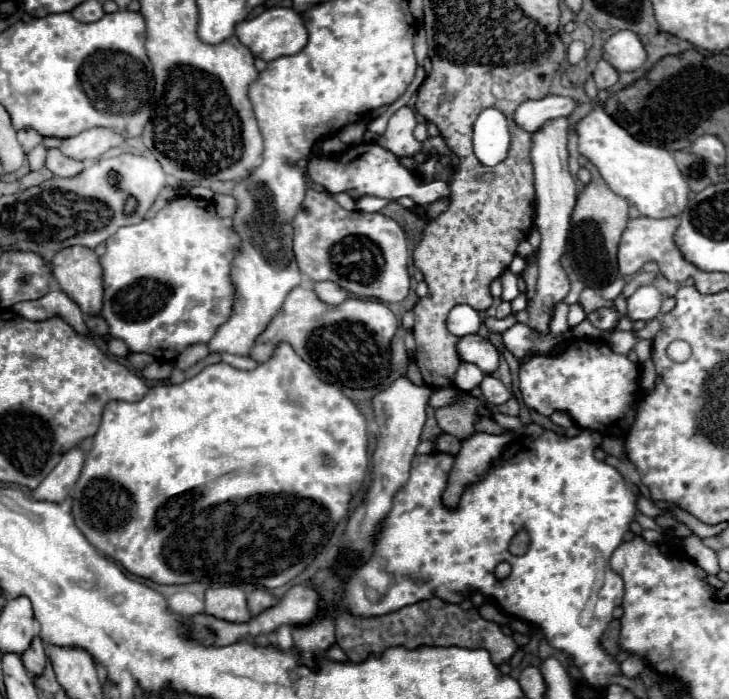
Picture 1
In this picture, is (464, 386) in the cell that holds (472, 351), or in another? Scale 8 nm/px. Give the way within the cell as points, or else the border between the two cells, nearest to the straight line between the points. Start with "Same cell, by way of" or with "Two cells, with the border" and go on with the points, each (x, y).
Two cells, with the border (461, 362), (475, 364), (475, 366), (478, 366), (486, 375)

